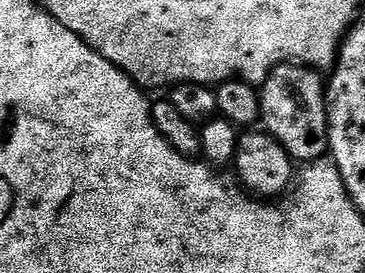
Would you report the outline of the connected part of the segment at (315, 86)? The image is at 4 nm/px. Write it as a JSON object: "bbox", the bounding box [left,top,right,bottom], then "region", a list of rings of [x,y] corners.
{"bbox":[260,62,328,163],"region":[[[295,62],[275,66],[260,91],[260,122],[263,129],[282,144],[293,163],[321,161],[328,148],[328,100],[326,78],[321,71]]]}

